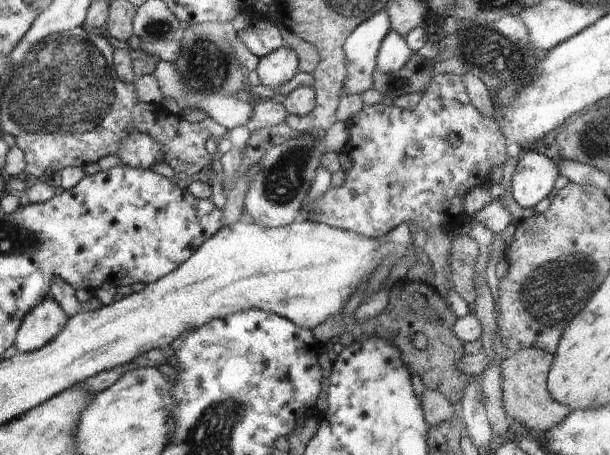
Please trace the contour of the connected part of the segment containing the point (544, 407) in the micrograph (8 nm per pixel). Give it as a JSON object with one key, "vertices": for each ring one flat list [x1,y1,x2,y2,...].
{"vertices":[[523,347,512,354,507,353,500,361,502,374,503,410,513,428,515,420,523,424,523,428,543,434,557,424,563,423,573,411,570,406,559,404,551,396,549,389,549,372,554,362,554,355,541,349]]}

